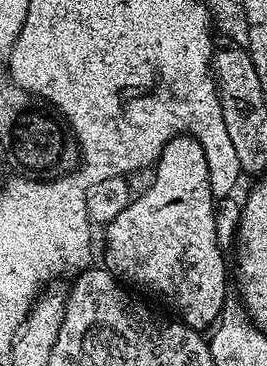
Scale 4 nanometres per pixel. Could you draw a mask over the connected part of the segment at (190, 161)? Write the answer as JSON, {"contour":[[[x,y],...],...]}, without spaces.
{"contour":[[[188,133],[176,135],[168,145],[161,151],[155,164],[157,176],[149,183],[149,188],[142,193],[141,196],[134,198],[127,209],[123,209],[123,213],[119,213],[119,217],[115,217],[115,221],[104,224],[105,231],[105,260],[103,266],[106,271],[110,271],[112,275],[116,275],[118,279],[126,284],[134,283],[137,287],[142,287],[145,291],[154,291],[161,299],[166,299],[171,306],[174,307],[176,314],[179,316],[182,323],[186,323],[193,331],[202,333],[208,332],[210,328],[216,324],[221,318],[221,310],[225,307],[227,292],[225,292],[225,259],[223,256],[223,248],[219,245],[217,234],[215,233],[215,196],[211,189],[211,181],[209,180],[209,166],[207,165],[207,153],[203,153],[203,145],[194,139]]]}

